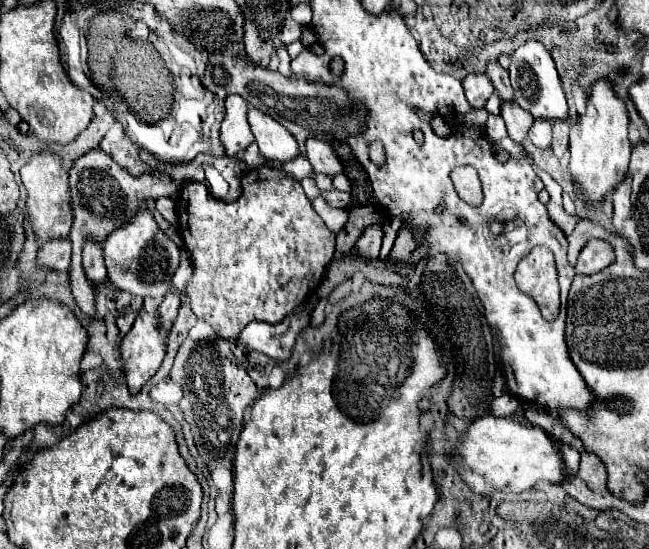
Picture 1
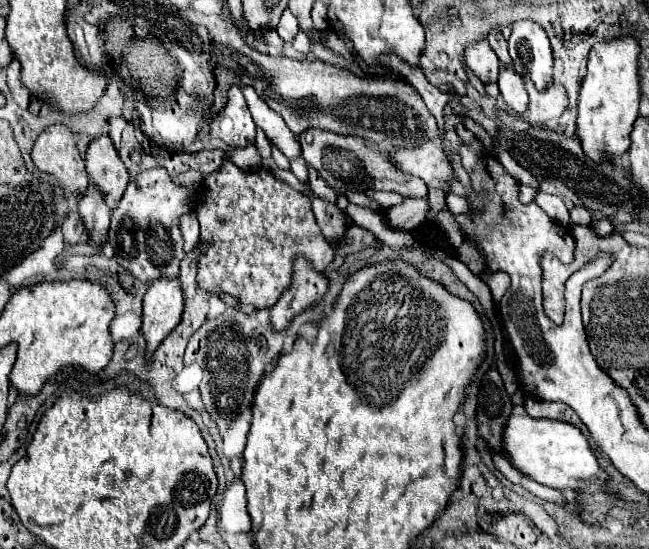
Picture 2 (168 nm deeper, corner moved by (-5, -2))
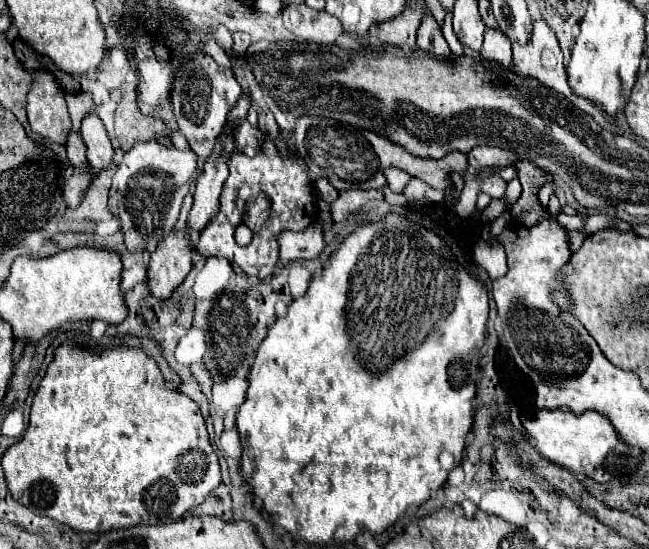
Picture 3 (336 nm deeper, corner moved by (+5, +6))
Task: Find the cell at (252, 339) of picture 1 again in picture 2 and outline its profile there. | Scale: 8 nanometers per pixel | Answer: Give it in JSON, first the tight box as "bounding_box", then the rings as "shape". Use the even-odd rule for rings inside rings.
{"bounding_box":[271,255,329,329],"shape":[[[297,255],[293,261],[293,279],[291,285],[283,291],[281,299],[271,309],[271,323],[275,329],[287,329],[291,319],[317,303],[329,287],[329,281],[323,271],[315,271],[309,259]]]}

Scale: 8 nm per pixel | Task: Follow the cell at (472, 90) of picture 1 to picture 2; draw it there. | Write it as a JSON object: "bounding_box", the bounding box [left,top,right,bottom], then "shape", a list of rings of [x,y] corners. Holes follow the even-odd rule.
{"bounding_box":[465,39,499,83],"shape":[[[479,39],[479,41],[465,47],[465,61],[483,83],[489,83],[489,81],[495,83],[497,81],[499,59],[497,59],[497,55],[491,49],[487,39]]]}

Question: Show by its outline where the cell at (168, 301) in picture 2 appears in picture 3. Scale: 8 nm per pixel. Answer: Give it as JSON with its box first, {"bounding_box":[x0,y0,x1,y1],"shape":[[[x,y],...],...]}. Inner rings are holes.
{"bounding_box":[147,233,191,301],"shape":[[[171,233],[161,241],[147,267],[147,287],[155,299],[167,301],[181,285],[191,271],[191,251],[189,237],[183,233]]]}

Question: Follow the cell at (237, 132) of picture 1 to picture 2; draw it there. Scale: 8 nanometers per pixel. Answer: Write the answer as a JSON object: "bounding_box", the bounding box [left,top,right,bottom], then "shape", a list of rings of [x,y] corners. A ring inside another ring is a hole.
{"bounding_box":[211,85,255,149],"shape":[[[239,85],[229,87],[225,107],[219,113],[215,113],[215,117],[211,119],[211,135],[223,139],[231,149],[239,149],[239,147],[247,147],[247,145],[255,143],[255,123],[251,121],[249,107],[245,103],[245,97],[243,97]]]}

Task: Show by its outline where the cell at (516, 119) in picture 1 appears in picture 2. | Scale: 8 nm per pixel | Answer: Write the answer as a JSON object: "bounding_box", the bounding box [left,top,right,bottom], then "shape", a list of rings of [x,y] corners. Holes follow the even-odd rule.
{"bounding_box":[499,67,527,113],"shape":[[[499,67],[499,91],[507,103],[507,109],[511,113],[523,113],[527,109],[527,89],[523,85],[523,79],[519,77],[519,73],[515,73],[513,67]]]}

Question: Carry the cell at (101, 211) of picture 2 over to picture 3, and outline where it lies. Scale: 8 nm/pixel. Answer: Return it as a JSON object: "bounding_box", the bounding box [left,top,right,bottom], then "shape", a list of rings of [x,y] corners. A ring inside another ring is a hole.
{"bounding_box":[67,131,87,169],"shape":[[[71,131],[67,139],[67,159],[75,169],[87,169],[87,157],[85,157],[85,145],[79,137],[79,133]]]}

